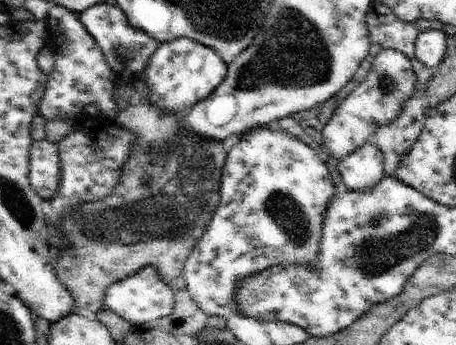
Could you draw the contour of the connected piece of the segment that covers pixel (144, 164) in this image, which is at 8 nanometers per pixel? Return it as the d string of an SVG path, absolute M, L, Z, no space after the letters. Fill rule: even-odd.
M135 100L119 112L115 121L136 135L127 161L120 167L120 178L111 193L100 200L81 202L67 210L57 221L56 231L71 245L55 257L57 277L73 294L76 306L98 313L104 308L106 291L115 282L134 276L146 267L154 267L175 292L186 289L185 260L211 223L220 200L222 169L228 147L218 141L204 140L201 135L181 128L178 123L187 111L166 114L147 102Z

